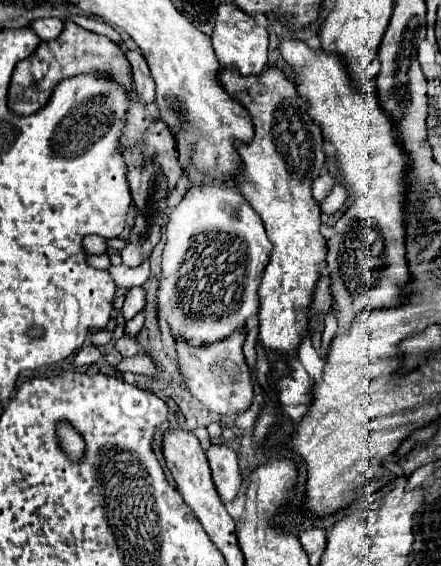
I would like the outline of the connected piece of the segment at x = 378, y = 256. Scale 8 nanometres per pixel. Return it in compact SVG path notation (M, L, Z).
M281 41L281 55L283 59L295 69L299 75L297 87L299 93L307 97L309 109L313 119L321 125L323 135L333 143L337 149L337 163L343 173L345 185L355 189L355 201L345 211L345 215L335 223L337 235L331 239L331 251L327 255L327 263L331 269L331 295L333 307L337 309L339 327L347 327L351 323L351 315L355 311L363 311L363 307L391 307L401 303L399 299L405 297L403 291L411 279L407 261L405 261L405 241L403 241L403 207L399 207L399 195L403 195L403 183L399 183L399 175L403 173L403 151L395 147L395 131L391 131L391 123L387 123L387 115L379 111L377 101L363 95L361 91L351 87L345 61L339 55L313 51L303 41Z

